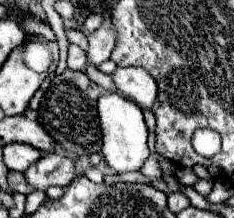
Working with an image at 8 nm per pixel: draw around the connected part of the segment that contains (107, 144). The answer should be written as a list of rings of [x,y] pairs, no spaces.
[[[111,93],[98,99],[98,118],[100,118],[100,128],[102,128],[102,154],[108,166],[116,174],[140,170],[150,156],[148,130],[144,124],[142,110],[134,102],[128,102],[128,98]]]

